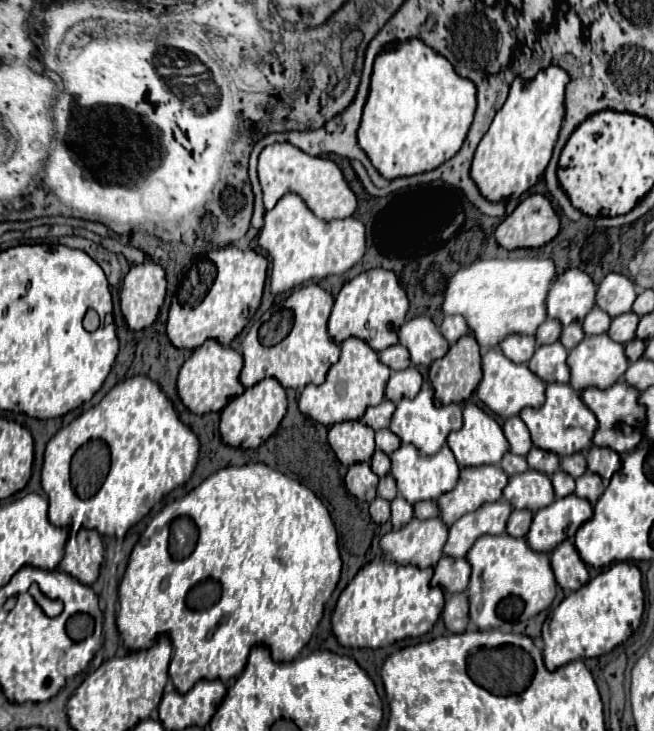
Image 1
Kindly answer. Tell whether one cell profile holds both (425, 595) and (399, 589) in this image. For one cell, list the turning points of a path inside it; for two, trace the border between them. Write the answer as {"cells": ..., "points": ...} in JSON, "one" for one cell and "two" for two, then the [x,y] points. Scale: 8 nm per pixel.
{"cells":"one","points":[[410,597]]}

